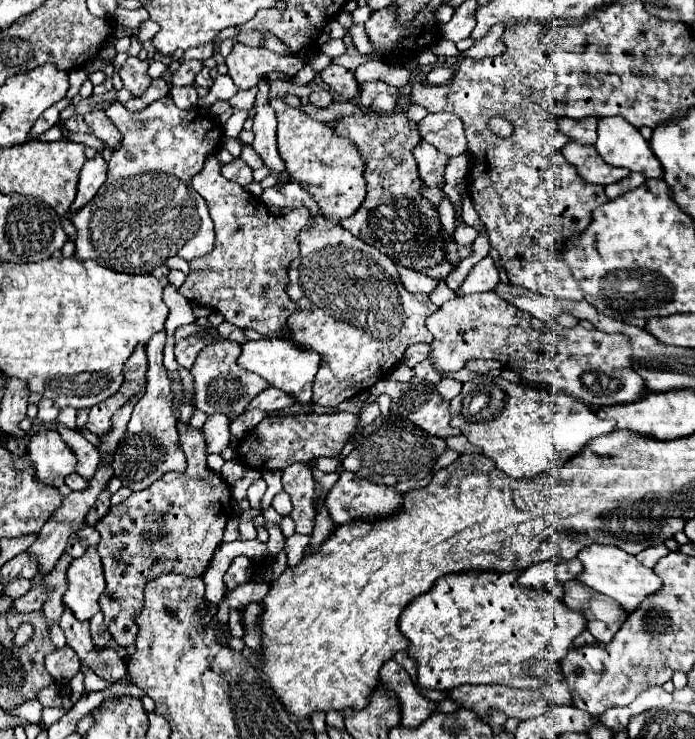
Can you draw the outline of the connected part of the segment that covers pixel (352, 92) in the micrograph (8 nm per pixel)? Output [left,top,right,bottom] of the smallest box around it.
[319,65,359,101]

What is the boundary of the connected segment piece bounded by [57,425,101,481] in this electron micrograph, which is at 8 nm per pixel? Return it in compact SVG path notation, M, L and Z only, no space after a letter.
M59 425L57 431L59 431L61 437L65 439L65 443L73 449L73 453L77 455L75 471L77 471L83 479L89 481L89 479L93 477L93 473L97 471L97 467L99 467L99 459L101 459L99 449L93 447L89 441L85 441L79 431L71 431L71 429L67 429L65 425Z

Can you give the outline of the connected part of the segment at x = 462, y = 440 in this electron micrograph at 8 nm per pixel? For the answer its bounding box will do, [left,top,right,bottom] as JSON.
[445,435,481,453]

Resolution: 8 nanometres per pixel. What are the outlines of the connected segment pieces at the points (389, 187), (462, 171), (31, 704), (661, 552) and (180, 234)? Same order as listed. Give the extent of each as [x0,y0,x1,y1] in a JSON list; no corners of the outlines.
[[335,111,447,271],[445,155,469,215],[9,699,43,723],[639,545,669,567],[73,97,223,275]]

